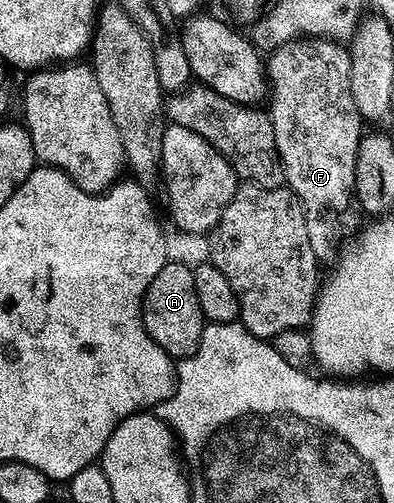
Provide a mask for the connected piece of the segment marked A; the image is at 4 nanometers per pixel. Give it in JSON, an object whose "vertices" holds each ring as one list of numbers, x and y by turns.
{"vertices":[[168,260,153,276,143,297,143,326,153,336,153,340,172,360,182,360,193,356,201,344,205,319,201,304,197,304,197,284,195,271,183,262]]}

